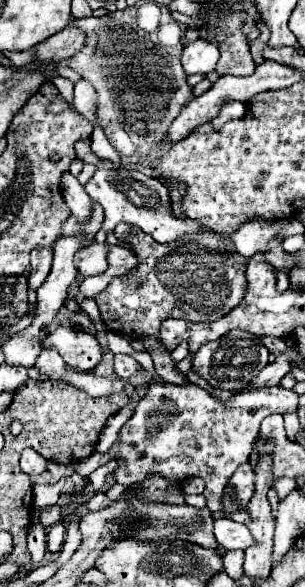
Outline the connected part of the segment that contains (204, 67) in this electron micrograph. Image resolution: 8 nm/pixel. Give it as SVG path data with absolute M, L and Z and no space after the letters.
M195 40L183 48L181 64L187 74L207 74L215 70L219 60L217 44L205 44L205 40Z

